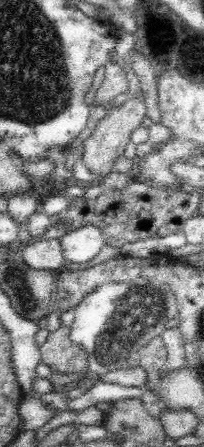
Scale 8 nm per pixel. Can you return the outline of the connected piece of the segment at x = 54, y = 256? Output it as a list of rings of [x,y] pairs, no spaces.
[[[40,240],[22,251],[23,261],[34,270],[56,270],[65,262],[61,251],[61,241]]]

